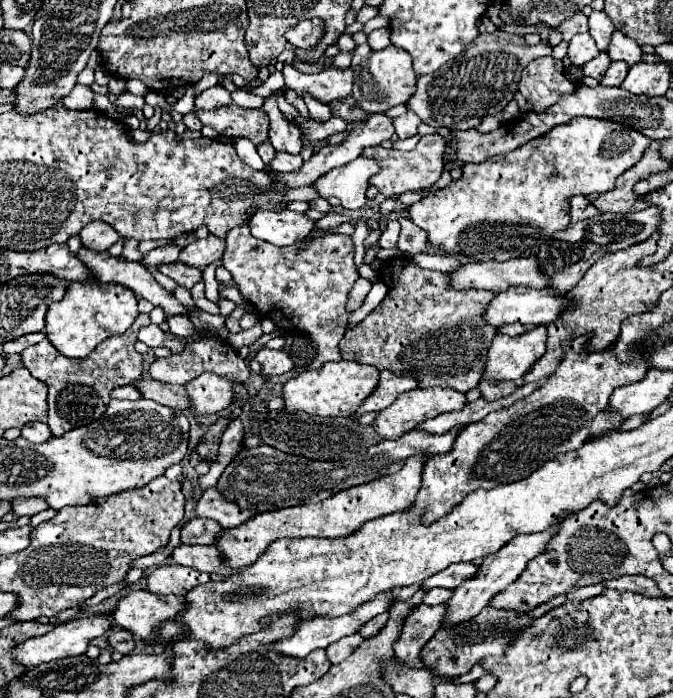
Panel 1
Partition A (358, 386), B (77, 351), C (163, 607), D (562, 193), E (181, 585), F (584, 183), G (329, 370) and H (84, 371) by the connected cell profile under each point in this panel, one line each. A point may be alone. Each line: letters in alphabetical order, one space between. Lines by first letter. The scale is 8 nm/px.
A G
B
C
D F
E
H

